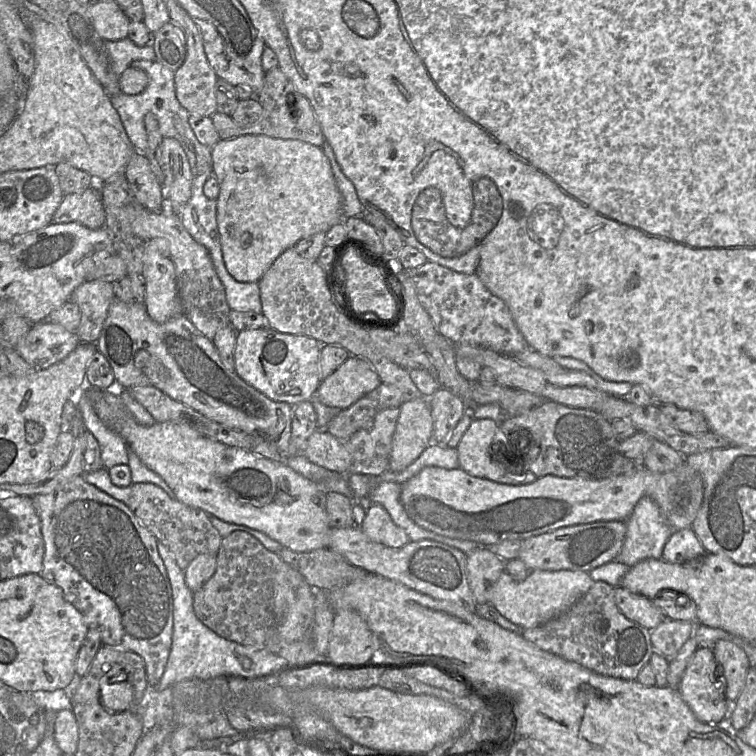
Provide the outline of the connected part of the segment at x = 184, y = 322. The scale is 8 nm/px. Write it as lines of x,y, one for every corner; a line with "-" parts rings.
114,299
95,346
109,362
119,388
152,386
225,427
264,434
266,440
276,442
285,462
293,407
269,399
243,381
235,370
227,368
213,341
198,331
184,314
157,323
147,313
144,302
125,303

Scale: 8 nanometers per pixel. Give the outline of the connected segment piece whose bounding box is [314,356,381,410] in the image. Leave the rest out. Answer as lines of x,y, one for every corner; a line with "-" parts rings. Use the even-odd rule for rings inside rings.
350,356
321,381
314,397
328,407
345,410
380,384
379,375
367,361

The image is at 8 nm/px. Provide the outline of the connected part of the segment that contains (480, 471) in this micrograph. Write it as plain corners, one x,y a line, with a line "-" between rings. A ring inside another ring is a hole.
474,419
456,447
459,468
471,476
502,484
520,485
537,479
533,473
525,470
522,471
523,462
513,460
511,456
505,458
505,462
503,458
500,458
498,431
501,431
498,422
491,419

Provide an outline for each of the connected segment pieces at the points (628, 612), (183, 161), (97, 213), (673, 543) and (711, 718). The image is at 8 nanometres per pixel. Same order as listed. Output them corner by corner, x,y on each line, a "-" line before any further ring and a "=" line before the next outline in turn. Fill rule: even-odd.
622,586
614,588
614,597
618,609
626,618
649,630
666,619
651,599
631,593
=
164,137
162,140
162,172
164,175
163,189
165,192
166,207
180,216
181,209
191,197
193,174
187,156
181,144
174,138
=
94,182
82,192
64,196
52,223
76,222
89,229
99,229
104,227
105,220
100,184
=
692,528
674,530
667,540
662,558
674,564
701,565
702,562
690,562
703,558
706,550
=
698,647
688,662
677,690
697,720
708,724
718,724
723,718
729,716
733,703
725,697
724,682
720,678
712,647

